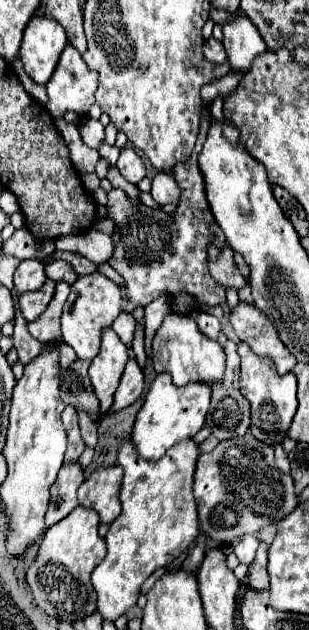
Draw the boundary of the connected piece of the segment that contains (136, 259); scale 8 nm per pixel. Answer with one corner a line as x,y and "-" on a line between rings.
206,107
202,113
200,135
194,153
190,155
190,161
184,161
182,165
176,165
172,169
182,189
180,203
172,213
172,217
164,213
160,207
150,209
144,203
132,203
128,195
120,189
112,189
108,192
106,211
108,217
114,221
114,233
112,233
114,255
110,257
108,263
124,277
124,291
128,303
146,307
146,303
152,303
162,295
174,297
178,293
188,293
196,299
198,305
206,305
206,307
216,307
226,303
226,291
210,277
210,269
208,269
210,263
208,245
224,249
226,239
206,205
204,181
196,163
196,157
208,133
208,125
210,125
210,111

